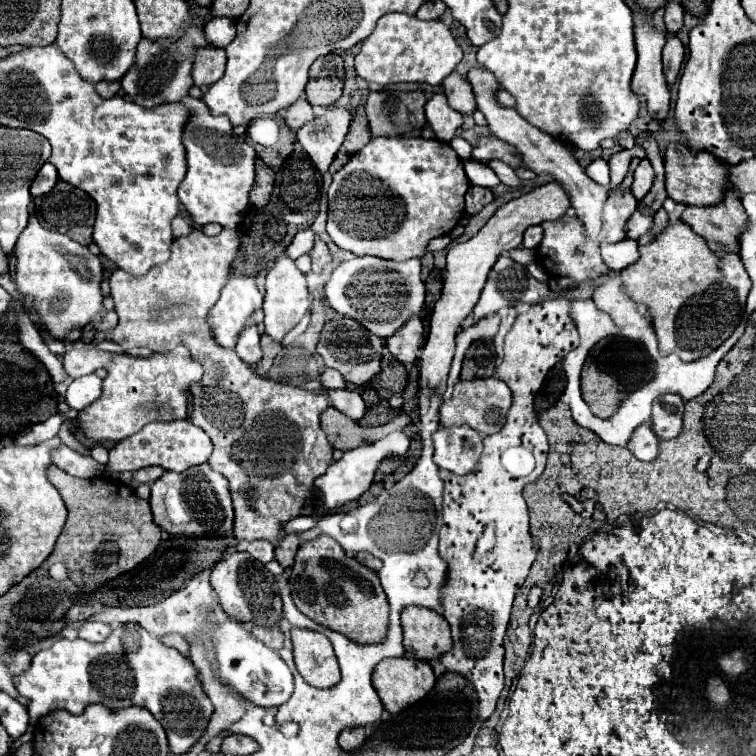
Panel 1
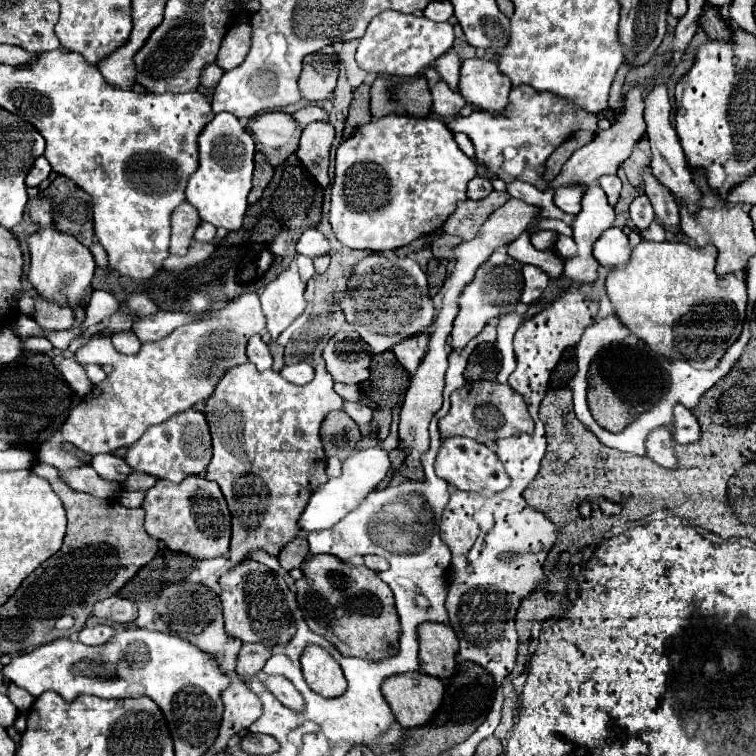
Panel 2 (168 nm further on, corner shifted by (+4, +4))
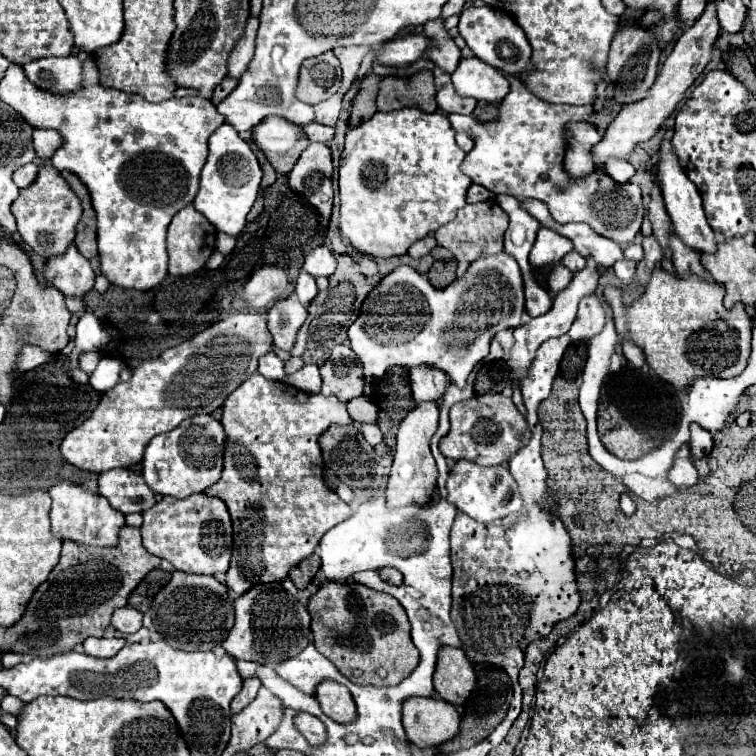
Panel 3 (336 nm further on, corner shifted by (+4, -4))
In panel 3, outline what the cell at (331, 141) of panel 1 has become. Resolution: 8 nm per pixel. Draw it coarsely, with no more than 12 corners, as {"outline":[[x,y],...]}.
{"outline":[[312,142],[288,186],[324,218],[332,214],[330,148]]}

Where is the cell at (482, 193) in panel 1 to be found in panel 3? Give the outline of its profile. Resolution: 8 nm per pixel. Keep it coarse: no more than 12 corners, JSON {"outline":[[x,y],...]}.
{"outline":[[472,184],[466,194],[466,202],[486,202],[494,194],[484,186]]}

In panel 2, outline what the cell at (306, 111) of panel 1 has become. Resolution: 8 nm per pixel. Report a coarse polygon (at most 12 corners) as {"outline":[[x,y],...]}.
{"outline":[[304,106],[292,118],[304,128],[310,122],[328,120],[320,106]]}

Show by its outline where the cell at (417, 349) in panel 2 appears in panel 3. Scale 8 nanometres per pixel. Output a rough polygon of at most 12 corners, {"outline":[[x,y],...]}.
{"outline":[[410,370],[416,402],[440,402],[448,378],[440,370]]}

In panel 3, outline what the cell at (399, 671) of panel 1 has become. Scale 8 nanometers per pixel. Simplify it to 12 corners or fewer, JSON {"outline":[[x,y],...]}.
{"outline":[[408,698],[406,736],[434,748],[460,730],[456,706]]}

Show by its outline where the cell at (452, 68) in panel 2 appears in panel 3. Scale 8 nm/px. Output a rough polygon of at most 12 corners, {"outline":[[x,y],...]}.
{"outline":[[444,18],[426,22],[432,38],[428,58],[452,74],[460,48],[450,38]]}

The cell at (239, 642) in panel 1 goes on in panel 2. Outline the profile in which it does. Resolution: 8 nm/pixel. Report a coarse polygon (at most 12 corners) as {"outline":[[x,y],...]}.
{"outline":[[266,676],[266,688],[288,708],[300,710],[302,696],[284,676]]}

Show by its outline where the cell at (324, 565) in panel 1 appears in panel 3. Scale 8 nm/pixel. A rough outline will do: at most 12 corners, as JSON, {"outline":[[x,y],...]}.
{"outline":[[326,582],[314,646],[346,678],[396,686],[420,662],[386,592]]}

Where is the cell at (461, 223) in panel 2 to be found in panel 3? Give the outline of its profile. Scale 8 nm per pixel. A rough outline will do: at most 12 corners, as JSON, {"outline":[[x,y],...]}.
{"outline":[[466,204],[434,232],[458,260],[502,252],[508,214]]}

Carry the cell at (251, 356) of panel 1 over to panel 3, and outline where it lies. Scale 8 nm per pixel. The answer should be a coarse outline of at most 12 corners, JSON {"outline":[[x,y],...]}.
{"outline":[[274,352],[260,358],[258,372],[284,382],[284,360]]}

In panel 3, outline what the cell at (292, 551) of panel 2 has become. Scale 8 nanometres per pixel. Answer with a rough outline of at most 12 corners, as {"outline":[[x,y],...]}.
{"outline":[[316,554],[302,560],[290,580],[304,590],[320,570]]}

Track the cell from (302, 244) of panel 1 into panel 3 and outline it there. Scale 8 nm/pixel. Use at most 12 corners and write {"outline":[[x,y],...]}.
{"outline":[[326,246],[314,248],[304,260],[304,272],[330,278],[336,258]]}

